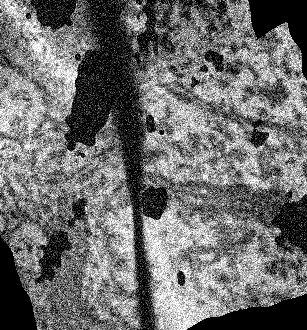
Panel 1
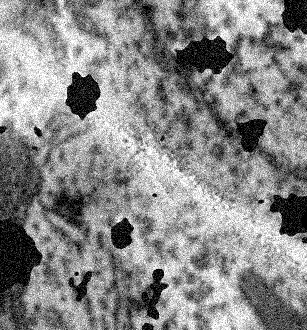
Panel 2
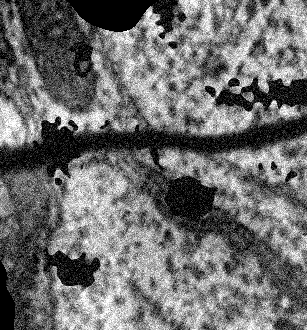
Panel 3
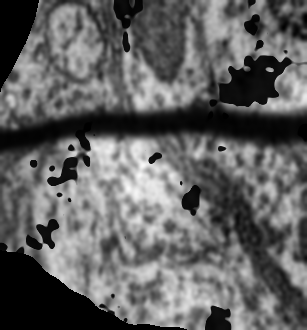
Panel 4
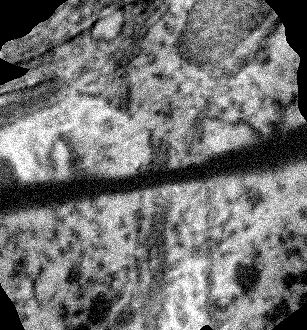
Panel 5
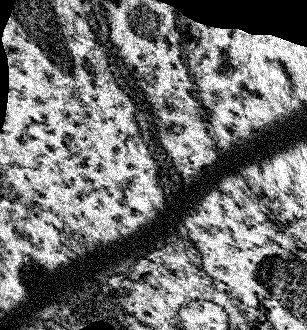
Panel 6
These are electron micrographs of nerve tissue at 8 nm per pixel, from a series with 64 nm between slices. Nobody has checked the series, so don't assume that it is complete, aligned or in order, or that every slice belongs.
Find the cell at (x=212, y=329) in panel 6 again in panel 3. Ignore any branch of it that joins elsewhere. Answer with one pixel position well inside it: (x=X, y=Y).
(x=1, y=133)

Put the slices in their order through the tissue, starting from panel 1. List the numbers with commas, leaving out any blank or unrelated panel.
1, 4, 3, 2, 6, 5

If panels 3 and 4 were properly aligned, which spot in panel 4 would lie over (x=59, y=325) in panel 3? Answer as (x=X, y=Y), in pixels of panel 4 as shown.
(x=28, y=207)

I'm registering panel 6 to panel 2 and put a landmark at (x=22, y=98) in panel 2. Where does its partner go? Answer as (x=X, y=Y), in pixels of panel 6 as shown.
(x=163, y=320)

